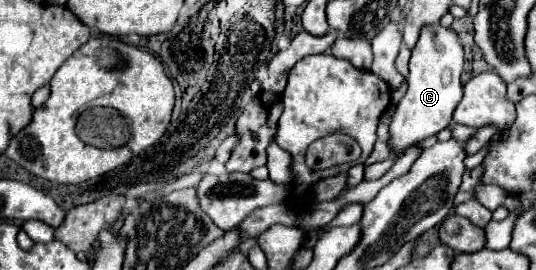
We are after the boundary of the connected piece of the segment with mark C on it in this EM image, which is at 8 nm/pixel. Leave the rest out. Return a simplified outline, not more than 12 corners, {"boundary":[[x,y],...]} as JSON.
{"boundary":[[442,25],[412,49],[408,89],[388,149],[452,123],[462,99],[464,49]]}

